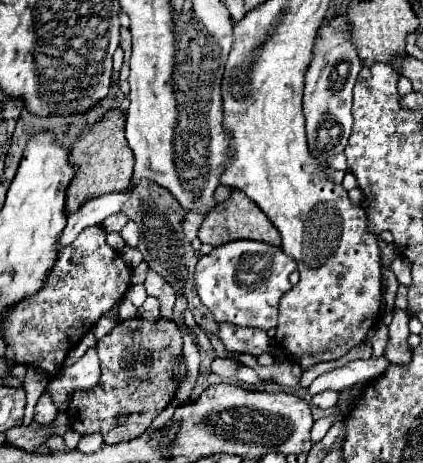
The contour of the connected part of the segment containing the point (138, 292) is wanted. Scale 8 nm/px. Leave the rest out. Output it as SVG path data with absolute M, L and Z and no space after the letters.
M139 284L139 286L131 286L131 288L127 290L127 298L129 298L135 306L141 306L141 304L145 302L145 298L147 298L147 292L145 292L143 284Z

